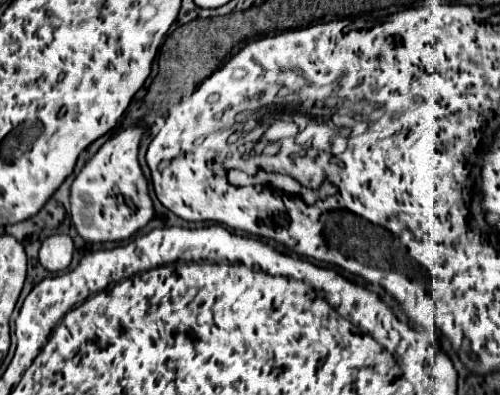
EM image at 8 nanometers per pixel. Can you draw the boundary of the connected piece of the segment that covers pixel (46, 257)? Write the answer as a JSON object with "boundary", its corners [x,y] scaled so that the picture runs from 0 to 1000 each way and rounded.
{"boundary":[[[102,595],[78,630],[78,666],[102,686],[126,686],[146,656],[146,605],[138,595]]]}

